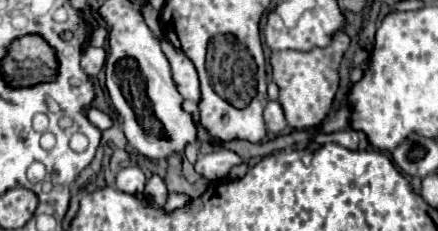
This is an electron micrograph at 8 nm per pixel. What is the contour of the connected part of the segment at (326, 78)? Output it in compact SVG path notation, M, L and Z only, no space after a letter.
M339 32L333 38L333 44L327 48L315 48L311 52L283 50L283 52L271 54L269 62L273 68L273 80L279 86L279 102L283 106L287 124L291 128L295 130L313 128L323 124L323 120L329 116L329 112L333 110L335 94L339 90L339 66L349 44L351 44L351 38Z

